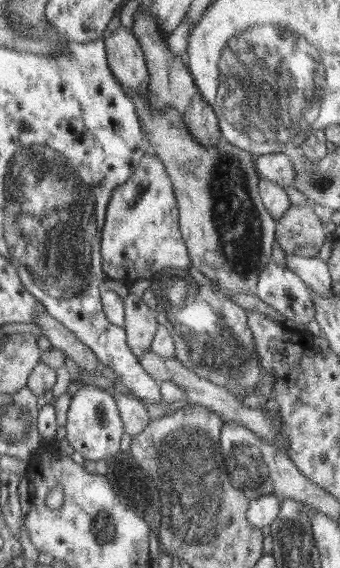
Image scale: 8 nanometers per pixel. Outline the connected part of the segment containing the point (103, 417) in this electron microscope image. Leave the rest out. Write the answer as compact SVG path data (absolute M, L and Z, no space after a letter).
M82 385L81 388L74 390L67 413L65 438L86 461L106 459L121 452L120 437L125 430L117 406L115 398L98 386Z

